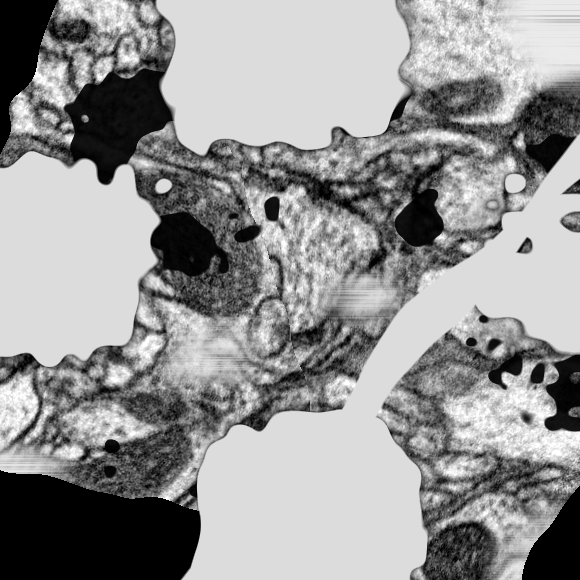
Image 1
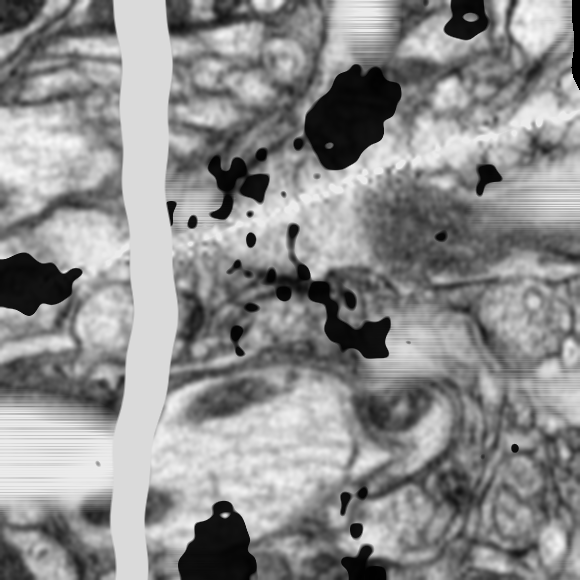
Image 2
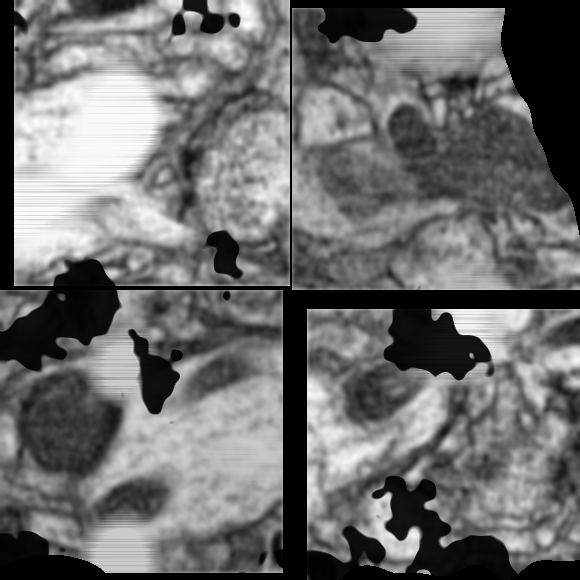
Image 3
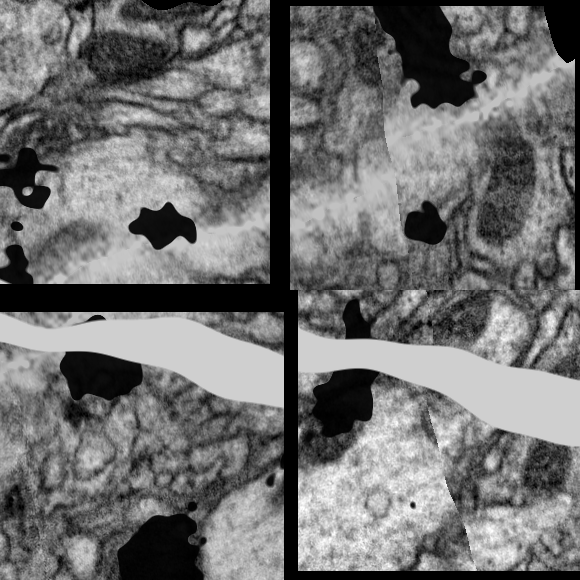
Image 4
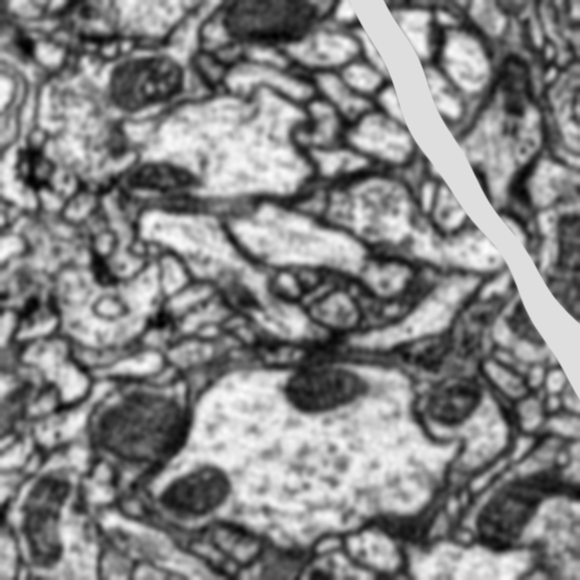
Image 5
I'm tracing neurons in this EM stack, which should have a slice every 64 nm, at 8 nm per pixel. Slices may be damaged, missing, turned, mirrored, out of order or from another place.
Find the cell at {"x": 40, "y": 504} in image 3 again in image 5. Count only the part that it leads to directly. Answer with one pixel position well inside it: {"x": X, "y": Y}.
{"x": 99, "y": 490}

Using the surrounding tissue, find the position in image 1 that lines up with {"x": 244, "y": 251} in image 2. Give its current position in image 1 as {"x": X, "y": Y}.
{"x": 354, "y": 229}

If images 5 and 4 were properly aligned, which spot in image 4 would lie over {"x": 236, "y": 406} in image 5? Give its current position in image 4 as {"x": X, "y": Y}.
{"x": 245, "y": 524}

